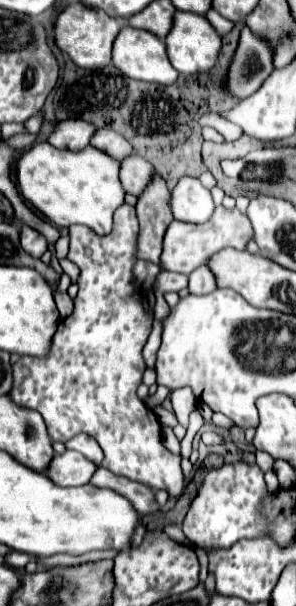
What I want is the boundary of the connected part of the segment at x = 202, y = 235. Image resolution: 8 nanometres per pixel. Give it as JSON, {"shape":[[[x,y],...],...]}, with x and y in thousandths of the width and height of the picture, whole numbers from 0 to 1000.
{"shape":[[[753,340],[726,343],[726,353],[713,363],[693,370],[639,370],[639,366],[605,366],[584,363],[557,383],[551,396],[551,419],[544,419],[544,442],[571,449],[611,449],[611,452],[645,452],[666,446],[679,436],[706,432],[733,413],[753,409],[794,409],[794,413],[828,413],[834,399],[855,393],[855,376],[848,366],[828,353],[814,353],[801,343],[767,347]]]}

